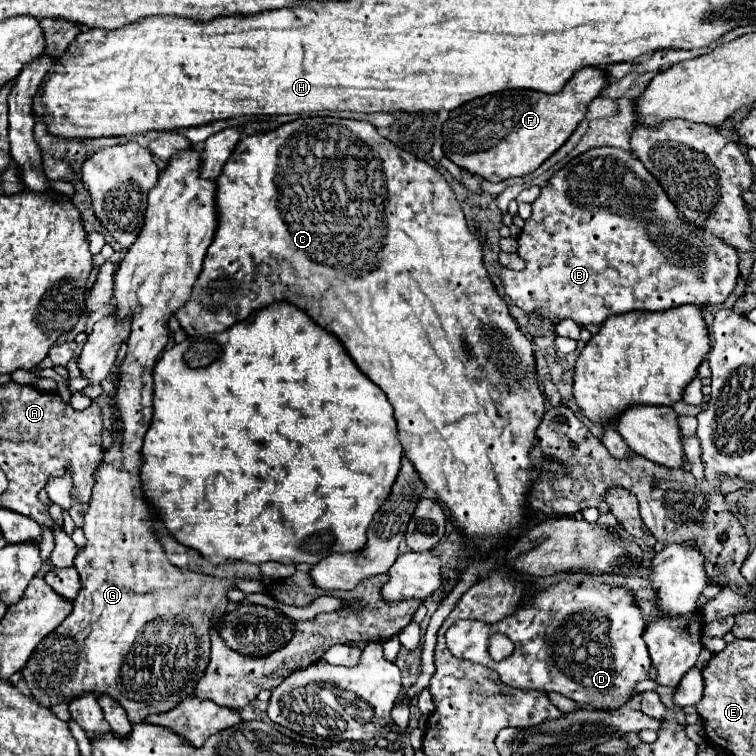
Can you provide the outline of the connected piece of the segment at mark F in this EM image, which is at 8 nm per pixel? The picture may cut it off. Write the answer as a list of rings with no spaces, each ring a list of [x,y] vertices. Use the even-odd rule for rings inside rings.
[[[584,67],[574,73],[574,77],[564,85],[560,93],[548,95],[540,91],[530,89],[508,89],[502,93],[484,95],[478,99],[472,99],[464,103],[462,107],[450,111],[450,117],[444,121],[442,137],[444,137],[444,153],[448,159],[452,159],[458,167],[468,169],[474,175],[480,175],[488,181],[502,181],[508,177],[520,177],[536,171],[564,141],[570,137],[570,133],[576,129],[576,125],[586,117],[588,103],[600,95],[602,89],[606,89],[610,83],[608,75],[600,67]]]

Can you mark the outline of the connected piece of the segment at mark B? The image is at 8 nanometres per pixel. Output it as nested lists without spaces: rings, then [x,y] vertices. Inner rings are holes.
[[[596,147],[590,149],[574,159],[570,159],[554,177],[548,181],[548,185],[542,187],[540,197],[532,203],[532,215],[526,219],[524,229],[518,237],[518,257],[524,259],[526,267],[522,271],[512,271],[508,267],[500,267],[500,279],[504,285],[506,295],[524,311],[524,313],[540,313],[542,319],[550,323],[560,323],[562,319],[572,319],[580,327],[586,327],[590,323],[604,323],[612,315],[628,313],[628,311],[666,311],[680,305],[720,305],[726,301],[726,297],[734,291],[738,281],[738,253],[734,247],[728,247],[726,243],[720,243],[714,235],[708,235],[700,231],[698,227],[692,227],[692,223],[684,221],[680,211],[676,211],[674,203],[666,197],[660,183],[646,171],[646,167],[632,157],[628,151],[614,149],[614,147]]]

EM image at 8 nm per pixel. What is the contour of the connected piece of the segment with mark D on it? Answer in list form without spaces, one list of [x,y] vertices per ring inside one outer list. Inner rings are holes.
[[[562,581],[544,591],[538,591],[530,603],[524,603],[520,611],[503,619],[500,623],[493,625],[486,625],[480,621],[454,623],[446,631],[446,645],[456,657],[494,669],[500,675],[500,679],[504,679],[504,683],[512,687],[540,689],[548,693],[556,691],[588,707],[614,711],[626,705],[634,697],[634,689],[640,681],[648,679],[650,655],[642,639],[644,627],[646,627],[646,621],[638,605],[634,603],[634,597],[628,593],[628,589],[618,585],[596,583],[596,581],[584,581],[580,585]],[[494,633],[507,635],[511,641],[514,641],[513,653],[502,661],[494,661],[488,653],[488,641]]]

